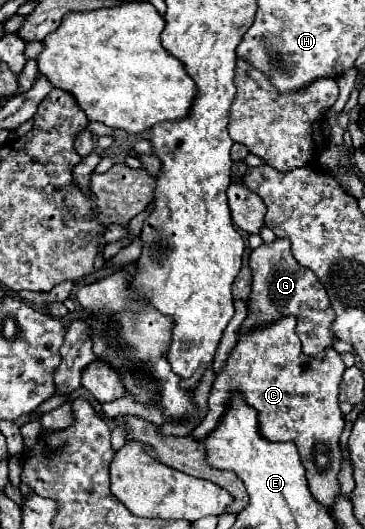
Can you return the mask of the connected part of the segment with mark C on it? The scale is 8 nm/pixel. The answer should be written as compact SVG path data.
M284 318L276 322L276 326L266 326L264 330L254 330L238 338L224 370L212 384L208 398L210 410L190 436L194 440L204 440L212 428L218 426L230 398L240 392L244 402L258 410L258 430L266 440L296 444L314 500L332 512L334 500L340 496L338 472L342 466L342 452L338 448L338 436L344 428L344 414L338 406L338 392L346 368L340 354L332 348L326 350L324 360L302 354L294 328L296 318Z

